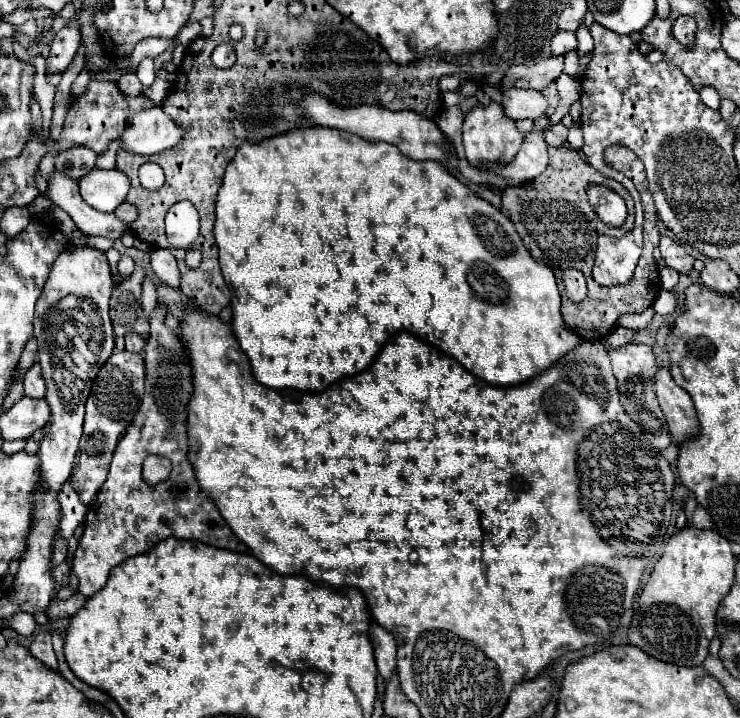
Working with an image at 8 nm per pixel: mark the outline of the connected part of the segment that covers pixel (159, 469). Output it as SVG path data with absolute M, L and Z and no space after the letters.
M149 456L149 460L145 460L143 464L143 478L149 480L151 484L155 482L163 482L171 472L171 460L169 458L161 458L161 456Z

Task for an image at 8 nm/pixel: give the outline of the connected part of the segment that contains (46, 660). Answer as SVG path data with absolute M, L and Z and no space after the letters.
M39 632L35 636L35 640L31 642L29 646L29 652L41 660L45 666L49 666L51 670L57 670L57 658L55 658L55 652L53 652L53 646L51 646L51 634L49 632Z

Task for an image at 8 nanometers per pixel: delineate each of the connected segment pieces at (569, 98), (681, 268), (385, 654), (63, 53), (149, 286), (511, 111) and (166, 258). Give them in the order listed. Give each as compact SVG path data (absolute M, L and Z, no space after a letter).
M565 72L555 80L555 84L557 84L557 90L559 90L559 94L561 94L561 102L559 102L559 106L557 106L557 112L553 112L553 114L549 116L549 120L557 124L557 122L569 112L571 104L579 100L579 84L577 84L569 74L565 74Z
M661 236L659 250L661 250L661 256L663 256L665 264L669 268L675 268L679 274L689 274L693 270L693 258L675 240L671 240L667 236Z
M371 622L371 642L375 648L375 660L379 674L383 680L389 680L391 674L397 670L397 648L395 648L395 638L391 632L383 630L379 624Z
M77 18L67 20L67 26L59 30L51 42L51 54L47 58L49 72L63 72L71 64L81 44L81 26Z
M151 278L143 280L143 314L147 320L151 320L151 314L157 304L157 294L155 294L155 284Z
M509 88L503 92L503 108L511 120L519 118L537 120L541 116L547 116L549 98L539 90Z
M153 248L151 250L151 268L163 284L173 286L173 288L179 286L179 268L177 268L177 262L169 250Z

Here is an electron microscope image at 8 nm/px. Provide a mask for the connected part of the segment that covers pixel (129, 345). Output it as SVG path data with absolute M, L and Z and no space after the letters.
M135 332L125 334L125 350L129 350L129 352L143 352L143 346L145 346L145 340L139 334L135 334Z

